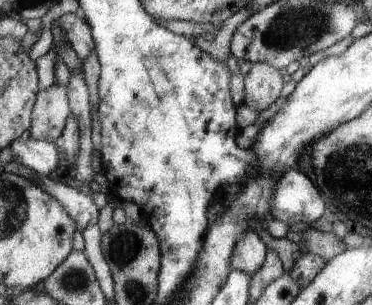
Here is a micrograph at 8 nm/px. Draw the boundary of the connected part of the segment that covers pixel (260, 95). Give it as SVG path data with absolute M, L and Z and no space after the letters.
M264 62L254 63L242 78L245 85L244 104L258 113L266 111L280 97L284 85L279 69Z

